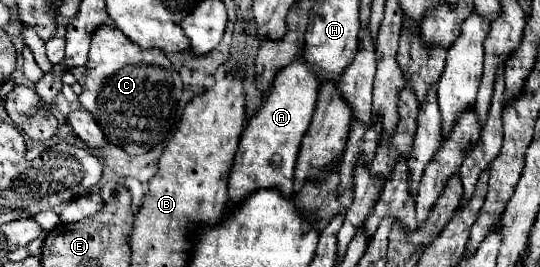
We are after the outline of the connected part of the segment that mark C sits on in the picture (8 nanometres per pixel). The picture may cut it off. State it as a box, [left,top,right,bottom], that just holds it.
[71,27,183,155]

